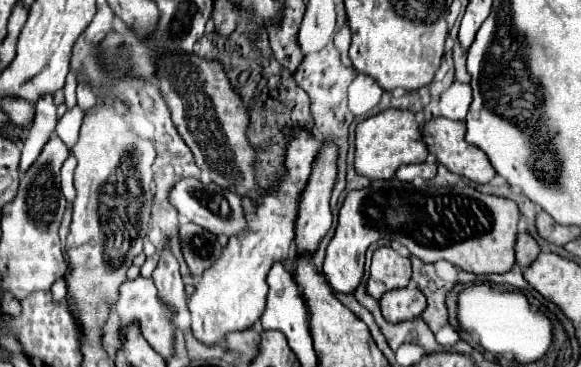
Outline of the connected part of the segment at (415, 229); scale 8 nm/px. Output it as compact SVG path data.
M395 178L381 180L381 182L375 182L375 186L347 194L339 212L339 224L337 224L335 236L331 238L327 246L323 272L335 292L353 294L363 278L361 268L365 266L365 250L369 248L371 242L389 238L407 246L411 256L417 256L423 262L447 260L453 266L465 272L473 272L473 274L505 274L515 264L513 250L515 250L515 238L517 238L517 220L519 220L519 210L513 200L481 194L471 186L433 188L433 186L423 184L421 188L415 188L413 184L397 182Z

